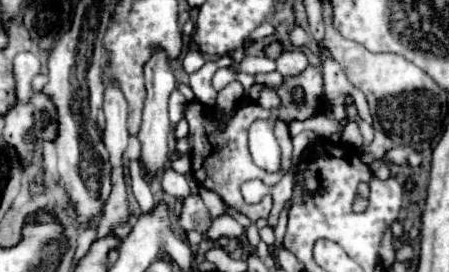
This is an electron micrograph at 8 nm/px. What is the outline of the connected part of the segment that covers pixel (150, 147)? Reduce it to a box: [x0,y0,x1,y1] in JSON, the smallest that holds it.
[139,48,175,174]

